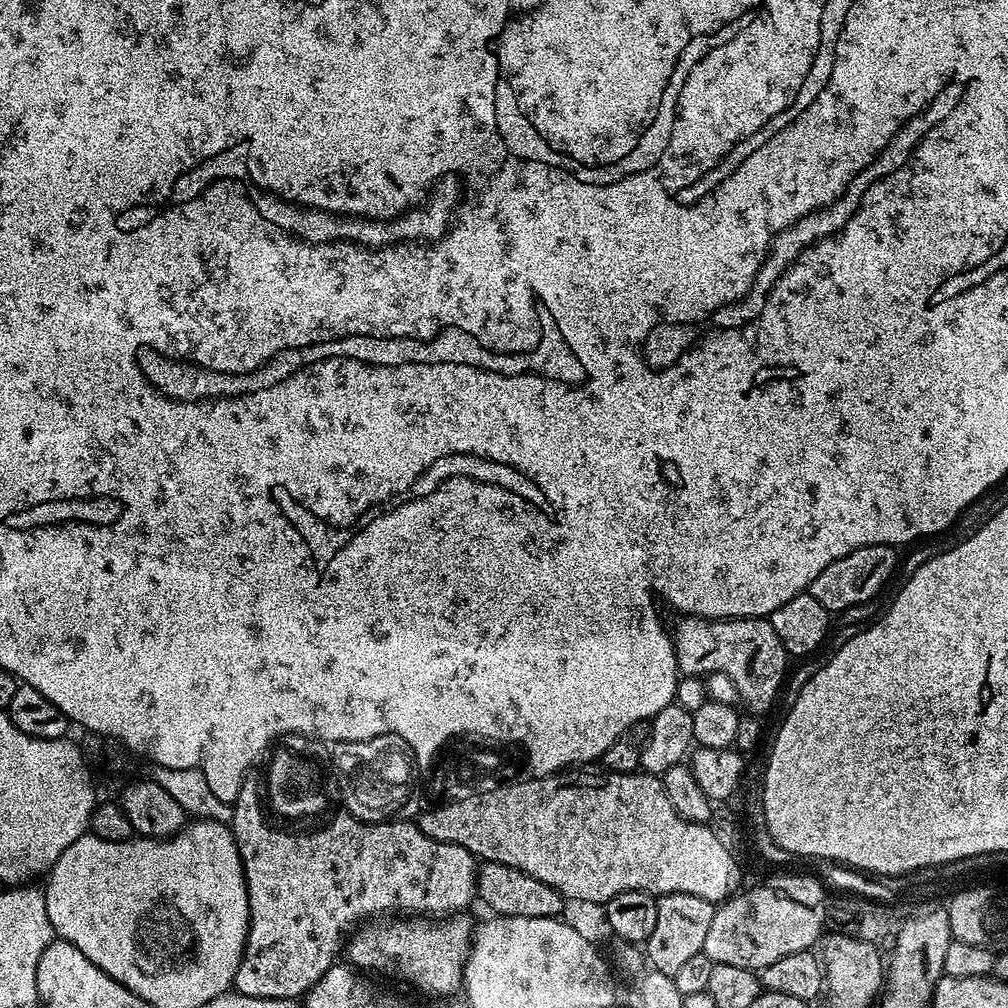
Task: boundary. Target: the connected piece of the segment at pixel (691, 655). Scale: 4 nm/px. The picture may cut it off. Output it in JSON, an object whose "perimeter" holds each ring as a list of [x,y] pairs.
{"perimeter":[[[687,614],[679,617],[676,629],[671,629],[672,649],[676,655],[676,667],[683,675],[695,676],[704,672],[721,672],[732,679],[736,692],[749,704],[751,711],[764,714],[776,700],[780,687],[784,688],[790,672],[790,657],[782,646],[778,634],[768,618],[705,618]]]}

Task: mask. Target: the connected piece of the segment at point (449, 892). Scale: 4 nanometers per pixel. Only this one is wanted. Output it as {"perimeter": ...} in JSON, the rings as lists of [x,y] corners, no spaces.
{"perimeter":[[[252,778],[245,779],[232,808],[230,827],[244,864],[244,881],[248,887],[248,943],[244,945],[234,988],[247,996],[279,1000],[307,996],[309,990],[337,963],[336,955],[342,952],[345,943],[343,932],[350,931],[356,920],[368,920],[383,912],[448,918],[468,910],[472,899],[477,899],[477,857],[462,846],[430,838],[421,830],[419,823],[407,824],[401,818],[364,823],[350,815],[340,814],[329,828],[295,836],[292,832],[272,828],[271,822],[264,817],[266,804],[262,799],[261,785],[256,785]]]}

